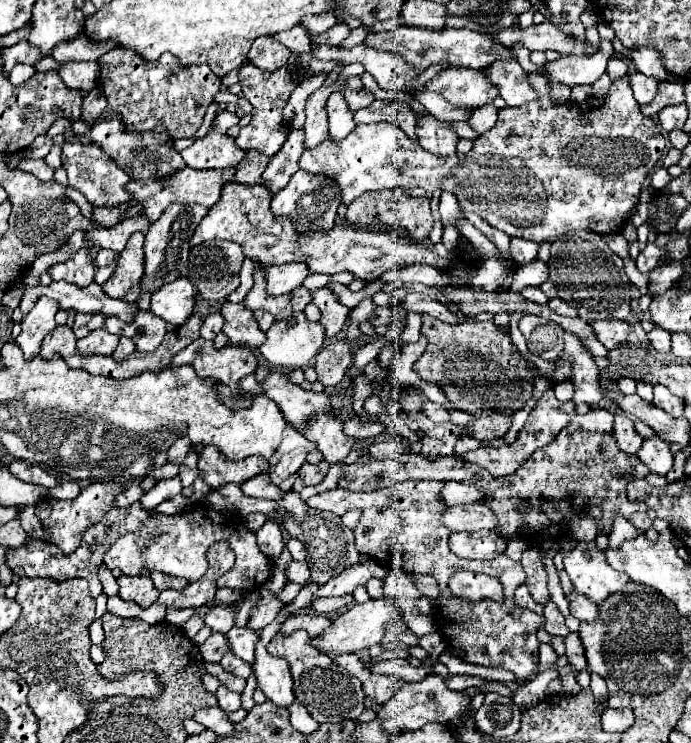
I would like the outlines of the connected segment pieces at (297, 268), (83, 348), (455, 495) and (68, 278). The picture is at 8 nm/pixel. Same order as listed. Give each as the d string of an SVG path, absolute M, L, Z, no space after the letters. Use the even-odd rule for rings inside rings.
M291 262L291 264L273 264L265 266L265 280L267 280L267 292L269 296L279 296L279 294L289 294L309 274L307 266L301 262Z
M105 328L101 330L95 330L91 332L89 336L85 338L79 338L77 340L77 350L81 354L101 354L101 356L111 356L117 348L117 342L119 342L119 336L107 332Z
M445 482L441 490L441 500L449 506L459 504L477 504L481 500L481 492L475 486L465 486L457 482Z
M83 248L83 250L75 252L63 264L51 266L49 274L53 280L65 280L65 282L71 282L71 284L81 286L81 288L89 286L93 282L93 276L95 276L95 264L91 258L91 250Z

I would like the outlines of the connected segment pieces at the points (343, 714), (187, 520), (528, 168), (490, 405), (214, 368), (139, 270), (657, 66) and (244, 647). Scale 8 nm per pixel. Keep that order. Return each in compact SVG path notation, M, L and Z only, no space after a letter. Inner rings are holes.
M299 630L291 636L277 634L269 644L267 652L273 656L281 656L289 662L293 682L295 682L295 698L299 704L303 704L309 714L317 722L337 722L337 720L357 720L361 712L365 710L365 694L361 690L361 682L355 676L349 676L343 668L335 666L333 660L309 644L309 634L305 630Z
M209 504L191 506L189 510L173 516L159 512L153 514L145 524L141 524L137 532L119 536L119 540L105 554L105 564L107 568L121 568L121 572L129 576L139 576L141 570L157 570L169 576L185 578L187 582L197 582L207 572L207 550L215 542L227 542L229 548L235 552L235 564L227 574L219 578L219 588L229 586L251 592L265 584L271 572L271 562L259 552L255 544L255 534L245 528L239 514L221 512Z
M531 72L527 74L529 84L533 86L533 90L537 92L537 100L523 104L523 106L515 106L515 108L501 108L499 110L499 118L495 122L495 126L491 130L487 130L485 134L481 134L477 140L473 140L473 148L467 154L457 154L457 156L447 156L441 158L433 156L426 150L423 150L419 144L411 142L411 138L395 124L389 122L379 122L379 124L363 124L363 126L355 126L355 130L343 140L343 142L331 142L329 138L314 149L306 149L300 158L300 168L313 174L327 174L331 178L335 178L341 184L341 202L343 204L351 204L351 200L355 200L357 196L361 196L367 190L383 190L383 188L425 188L425 192L435 192L435 190L447 190L453 192L459 200L459 206L467 212L475 212L479 214L483 220L487 220L491 226L495 226L497 230L503 230L509 236L521 236L523 240L531 240L535 244L553 244L557 238L561 238L563 234L567 234L569 230L591 230L597 234L611 234L611 232L619 232L621 224L625 224L625 220L629 218L629 214L633 212L633 208L637 206L639 198L637 194L641 192L643 182L647 180L647 176L651 174L651 170L657 166L657 162L661 160L663 152L665 152L665 138L659 132L659 128L655 126L655 122L645 116L641 112L641 106L635 102L633 92L631 92L631 84L629 84L629 76L623 78L615 78L609 92L603 98L595 98L595 100L585 100L583 104L573 104L573 102L553 102L551 100L551 88L549 82L545 80L543 74Z
M423 314L421 332L427 336L429 346L425 354L417 360L415 370L423 380L433 382L443 388L453 408L473 412L473 414L493 412L493 410L495 412L517 412L519 408L523 408L525 400L531 396L531 390L533 390L531 382L535 376L539 376L539 372L527 370L525 358L511 344L509 336L505 332L499 332L491 320L489 322L467 320L463 324L445 324L429 314Z
M197 338L185 350L181 350L175 358L171 368L177 366L193 366L197 376L213 378L225 386L237 386L239 378L257 370L257 358L249 348L225 346L217 350L213 342Z
M135 232L125 250L119 254L117 268L111 278L101 284L103 292L111 298L125 298L137 294L137 284L143 276L143 232Z
M635 48L631 52L625 54L629 60L635 62L637 70L645 76L653 76L657 80L667 80L669 72L665 70L663 62L661 62L661 54L655 48Z
M231 628L227 632L229 636L229 644L231 644L231 652L235 656L239 656L245 662L253 662L255 656L255 644L257 644L257 632L249 630L249 628Z

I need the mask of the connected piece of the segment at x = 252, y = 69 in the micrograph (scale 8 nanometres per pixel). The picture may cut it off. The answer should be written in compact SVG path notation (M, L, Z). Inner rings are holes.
M245 62L239 68L239 82L243 88L243 96L251 102L253 112L251 112L251 122L239 130L239 136L235 138L235 144L239 148L253 148L265 156L273 156L279 152L279 148L285 144L289 130L285 124L281 124L281 110L287 104L291 92L297 86L297 72L293 66L279 68L277 72L263 72L251 62Z

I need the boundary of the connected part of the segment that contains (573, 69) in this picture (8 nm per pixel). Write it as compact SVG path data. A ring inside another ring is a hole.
M606 39L600 40L600 50L593 56L561 56L545 64L547 78L559 84L593 84L607 68L607 62L614 49Z

